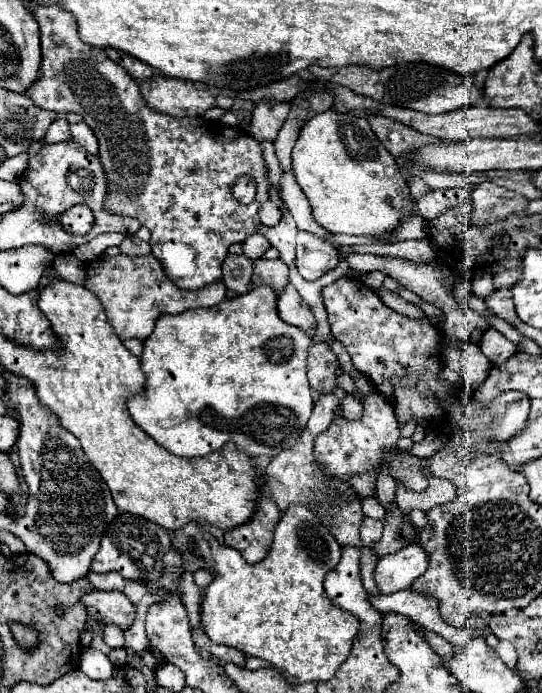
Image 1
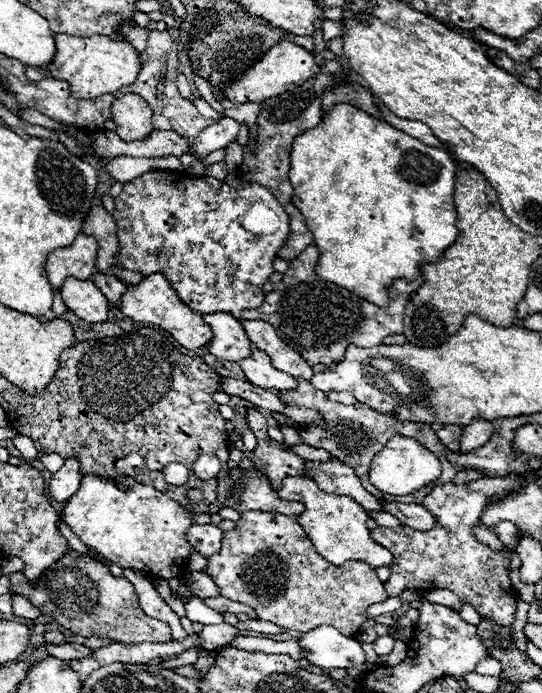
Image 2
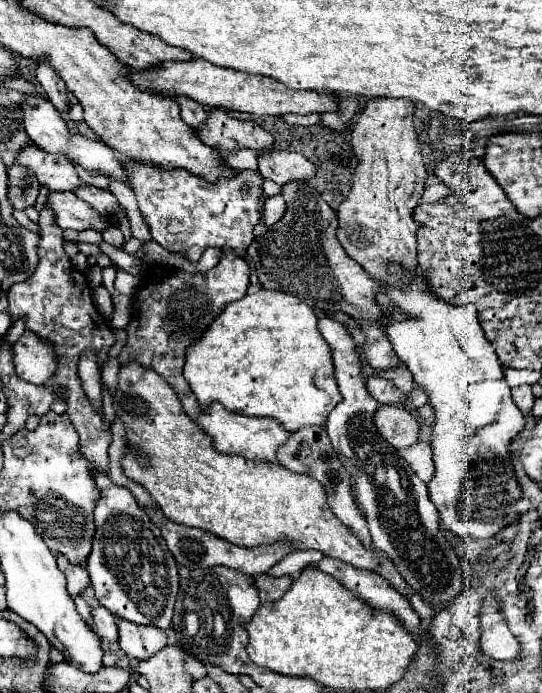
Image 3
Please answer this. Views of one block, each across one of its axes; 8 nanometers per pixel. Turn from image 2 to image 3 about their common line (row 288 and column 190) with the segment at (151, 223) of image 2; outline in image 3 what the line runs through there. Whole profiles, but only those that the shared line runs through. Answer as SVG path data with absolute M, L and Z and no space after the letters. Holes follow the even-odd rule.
M134 160L124 164L130 178L130 188L136 194L140 212L146 216L152 238L170 248L172 238L180 238L184 244L196 248L188 256L198 260L200 252L208 246L222 248L228 244L232 250L246 250L254 240L254 226L260 220L260 194L262 194L262 176L252 170L244 170L230 180L220 180L218 184L210 184L192 176L190 172L176 170L160 170L154 166L140 166Z

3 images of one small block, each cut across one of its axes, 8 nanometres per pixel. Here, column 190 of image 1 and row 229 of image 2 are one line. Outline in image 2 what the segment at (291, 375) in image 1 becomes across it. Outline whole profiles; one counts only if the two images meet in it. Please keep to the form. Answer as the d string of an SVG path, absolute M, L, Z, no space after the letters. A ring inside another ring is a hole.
M340 104L336 108L332 108L326 116L324 116L324 126L316 126L300 136L296 136L296 144L292 146L292 168L290 168L290 180L294 186L294 204L296 208L300 208L300 212L304 212L306 224L314 236L314 244L320 252L318 264L316 264L316 274L324 280L330 280L334 284L340 284L344 288L348 288L350 292L354 292L356 296L370 300L376 306L388 306L390 304L390 296L388 296L388 288L392 286L392 282L396 278L404 278L404 280L414 280L420 274L420 268L428 262L438 262L442 258L442 254L446 252L446 248L450 248L456 238L458 238L458 230L456 230L456 206L454 206L454 174L456 174L456 164L454 160L442 150L442 148L432 148L422 144L420 140L408 136L402 130L396 130L394 126L390 126L388 122L382 122L378 118L372 118L370 114L348 106L348 104Z

